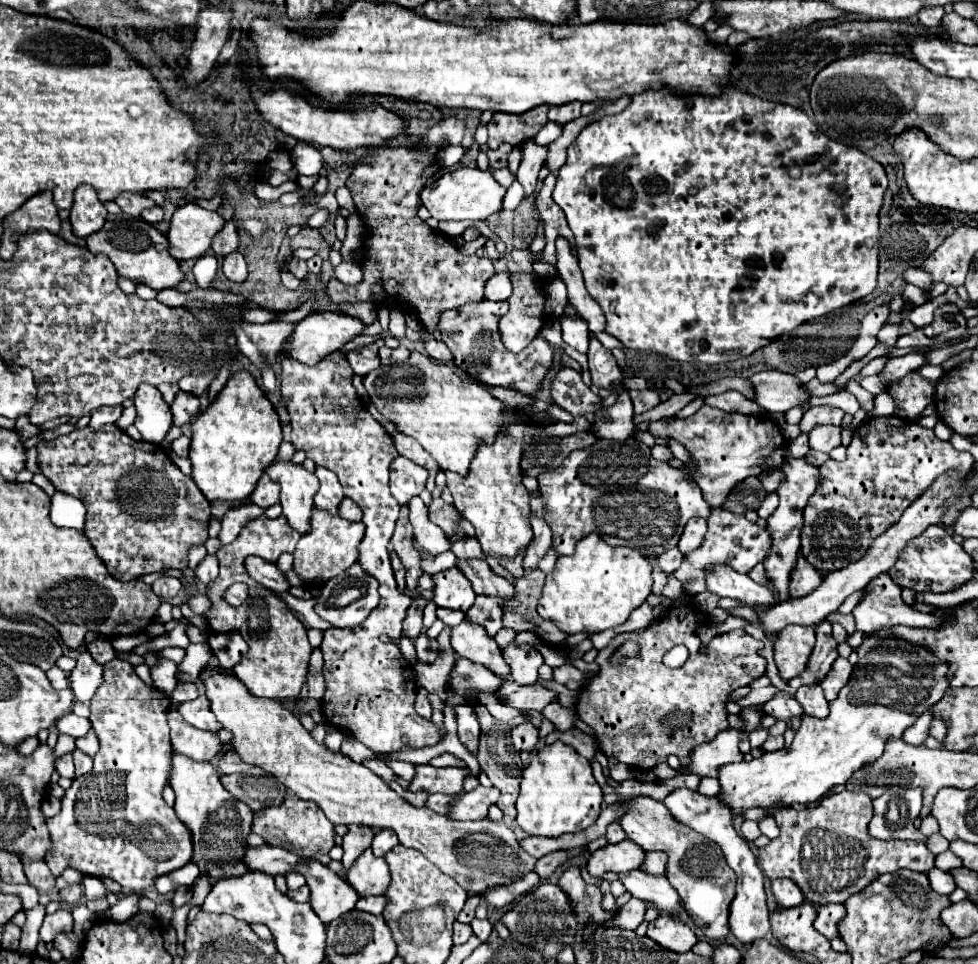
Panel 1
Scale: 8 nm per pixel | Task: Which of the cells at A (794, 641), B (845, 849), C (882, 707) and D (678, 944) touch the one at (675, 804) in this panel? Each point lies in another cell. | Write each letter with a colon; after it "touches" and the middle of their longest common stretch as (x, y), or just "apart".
A: apart
B: touches (759, 866)
C: touches (726, 806)
D: apart

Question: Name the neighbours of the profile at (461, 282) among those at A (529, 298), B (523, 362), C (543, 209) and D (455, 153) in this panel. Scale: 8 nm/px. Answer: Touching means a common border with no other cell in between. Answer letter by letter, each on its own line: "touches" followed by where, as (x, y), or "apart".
A: apart
B: touches (456, 308)
C: apart
D: touches (435, 159)

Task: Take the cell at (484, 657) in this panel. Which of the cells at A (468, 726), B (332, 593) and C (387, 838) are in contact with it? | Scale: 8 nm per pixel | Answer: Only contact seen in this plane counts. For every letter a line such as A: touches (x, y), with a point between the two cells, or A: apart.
A: apart
B: apart
C: apart

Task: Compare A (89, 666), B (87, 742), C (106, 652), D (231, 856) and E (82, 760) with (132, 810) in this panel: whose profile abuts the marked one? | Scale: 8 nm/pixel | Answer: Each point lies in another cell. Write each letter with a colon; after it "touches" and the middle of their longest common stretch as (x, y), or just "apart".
A: touches (101, 682)
B: touches (97, 739)
C: touches (111, 660)
D: touches (187, 829)
E: touches (90, 771)

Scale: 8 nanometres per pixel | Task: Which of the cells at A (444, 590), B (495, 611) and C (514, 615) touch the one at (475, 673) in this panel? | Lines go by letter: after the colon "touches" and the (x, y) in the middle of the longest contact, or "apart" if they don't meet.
A: apart
B: apart
C: apart

